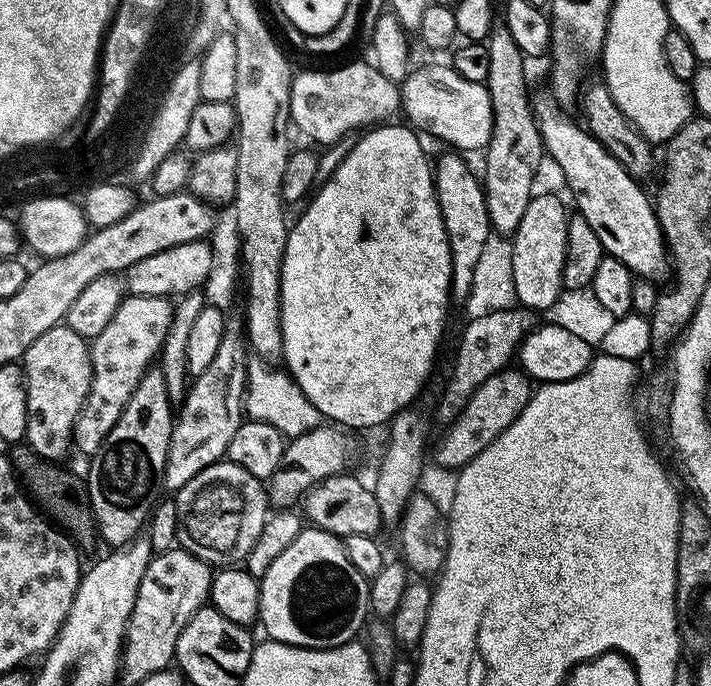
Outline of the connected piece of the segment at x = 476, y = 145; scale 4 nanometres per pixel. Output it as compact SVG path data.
M447 63L428 64L425 68L413 67L399 89L400 108L408 115L407 123L413 129L437 136L442 143L448 144L444 146L461 154L487 149L494 126L487 83L466 82L466 78Z

